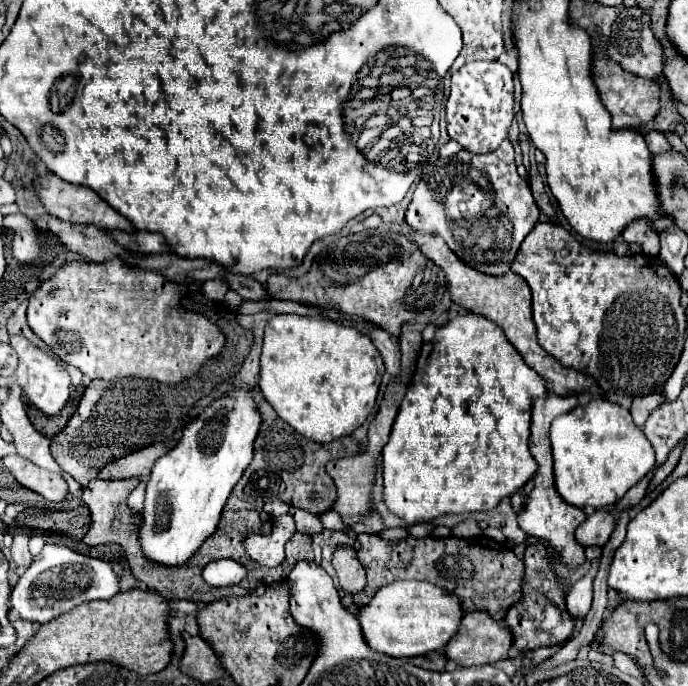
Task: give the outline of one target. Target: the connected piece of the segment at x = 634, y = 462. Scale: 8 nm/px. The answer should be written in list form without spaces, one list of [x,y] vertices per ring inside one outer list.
[[[594,398],[586,406],[558,416],[550,430],[554,454],[554,478],[558,494],[572,506],[614,506],[656,464],[654,448],[632,422],[630,410],[620,404]]]

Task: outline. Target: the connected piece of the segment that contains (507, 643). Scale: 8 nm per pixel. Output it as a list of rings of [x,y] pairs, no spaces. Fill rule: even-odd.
[[[470,612],[462,616],[460,628],[446,644],[444,654],[448,660],[458,662],[460,666],[480,666],[480,664],[494,664],[506,660],[510,648],[512,648],[512,634],[504,624],[494,622],[486,612]]]

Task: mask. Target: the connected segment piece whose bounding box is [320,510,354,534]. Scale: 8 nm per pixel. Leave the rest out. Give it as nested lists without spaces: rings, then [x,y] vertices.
[[[330,510],[330,512],[326,512],[326,514],[320,514],[320,522],[322,522],[322,524],[324,524],[324,528],[328,528],[328,530],[346,530],[346,532],[354,534],[348,526],[344,526],[344,524],[342,524],[340,514],[338,514],[338,512],[334,512],[334,510]]]

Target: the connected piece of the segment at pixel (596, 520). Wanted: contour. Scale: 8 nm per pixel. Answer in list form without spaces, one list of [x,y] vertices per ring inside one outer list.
[[[596,510],[576,530],[576,540],[584,546],[604,546],[614,530],[614,516],[606,510]]]

